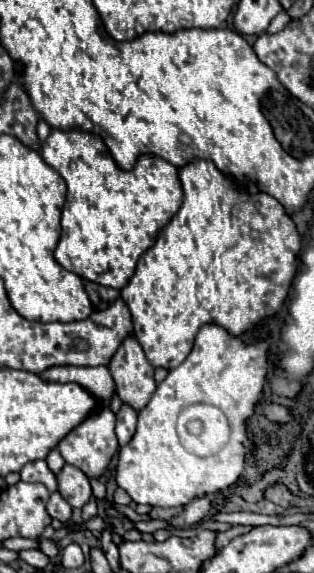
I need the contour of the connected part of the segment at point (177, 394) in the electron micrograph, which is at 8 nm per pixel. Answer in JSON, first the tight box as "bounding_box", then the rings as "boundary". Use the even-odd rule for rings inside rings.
{"bounding_box":[115,324,269,508],"boundary":[[[217,324],[201,326],[187,360],[183,360],[183,364],[167,374],[167,378],[157,386],[147,408],[139,412],[137,432],[133,440],[119,450],[115,478],[117,484],[133,498],[133,502],[161,508],[185,506],[193,498],[227,490],[231,484],[235,484],[245,468],[245,462],[249,460],[247,446],[253,446],[253,452],[257,448],[249,442],[245,426],[247,420],[253,416],[263,392],[267,370],[269,340],[247,344],[237,336],[231,336],[225,328]],[[197,402],[221,408],[229,424],[227,446],[207,458],[199,458],[187,452],[181,446],[177,434],[179,412]]]}

